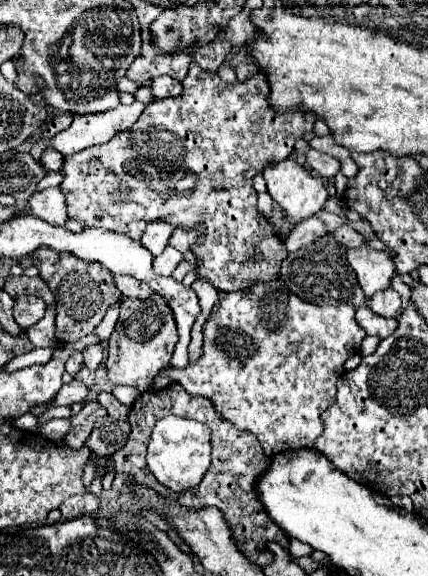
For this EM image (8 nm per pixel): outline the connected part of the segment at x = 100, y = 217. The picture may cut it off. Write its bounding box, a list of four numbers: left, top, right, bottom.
[60,62,316,292]

